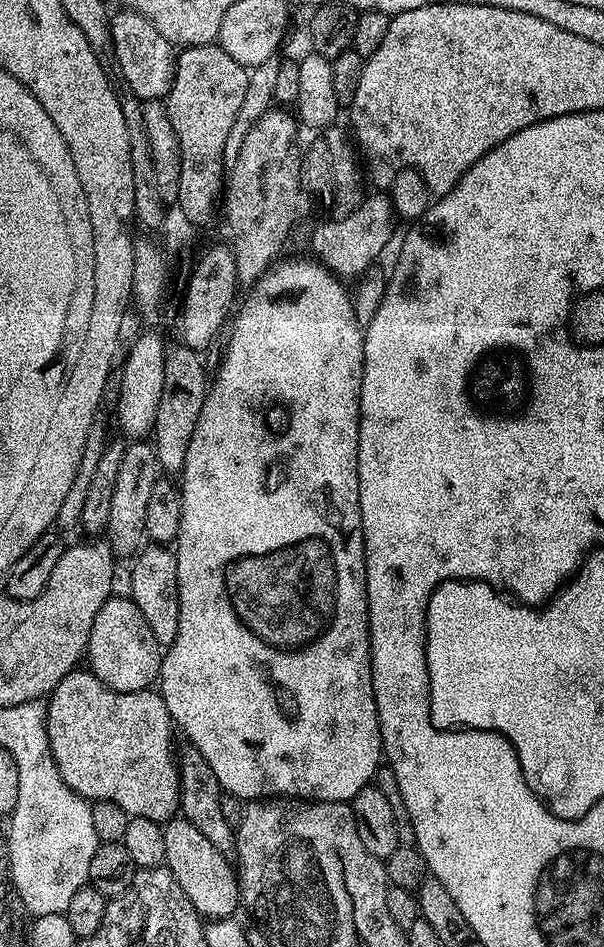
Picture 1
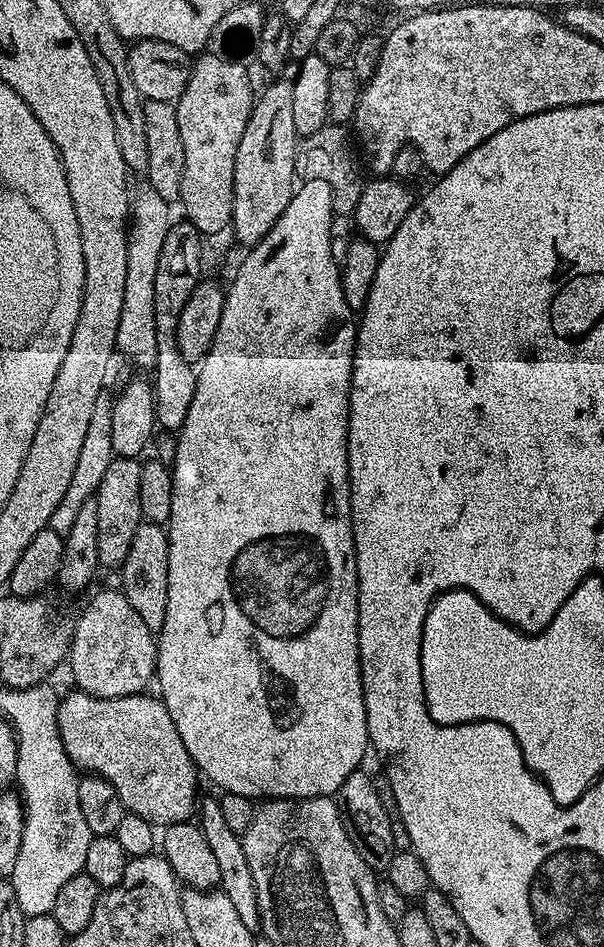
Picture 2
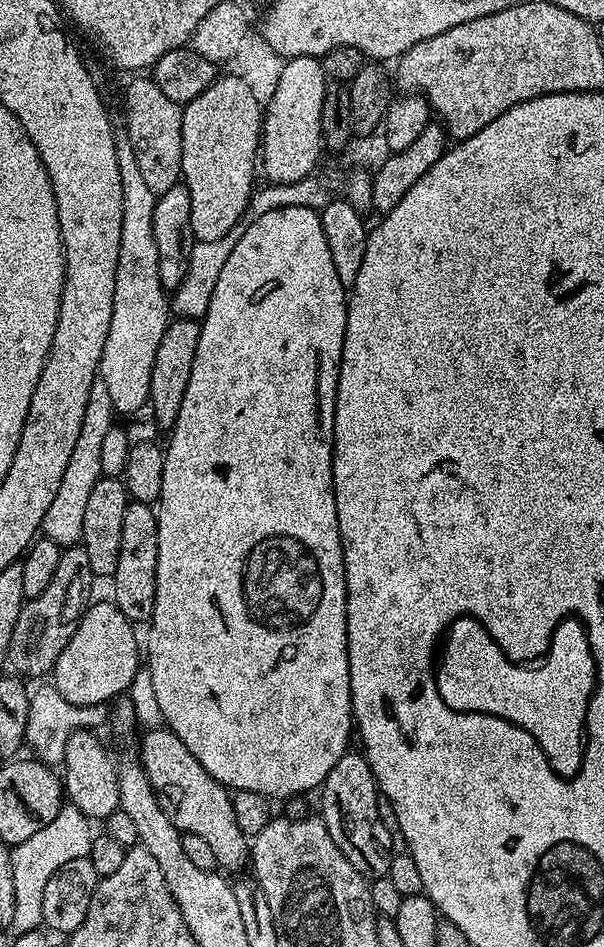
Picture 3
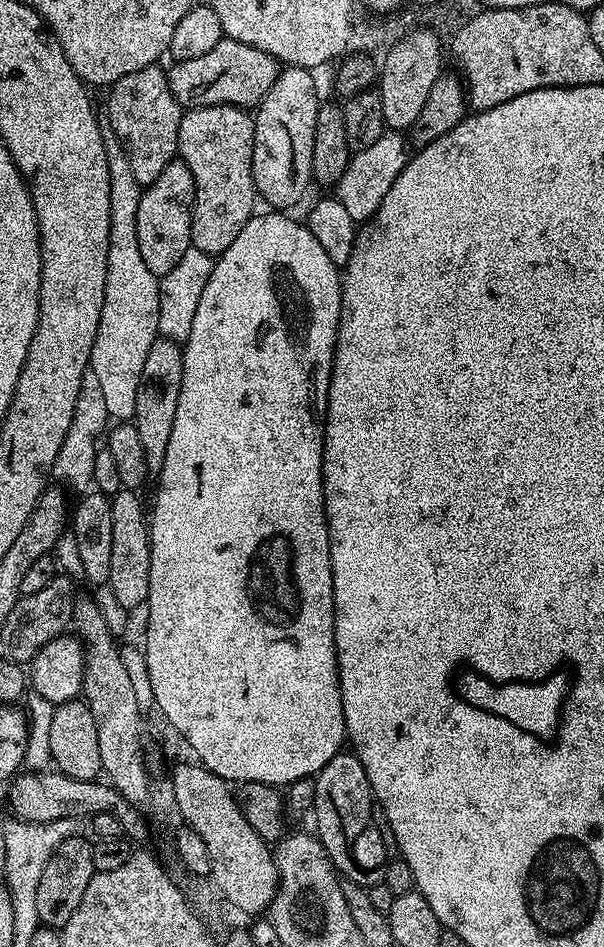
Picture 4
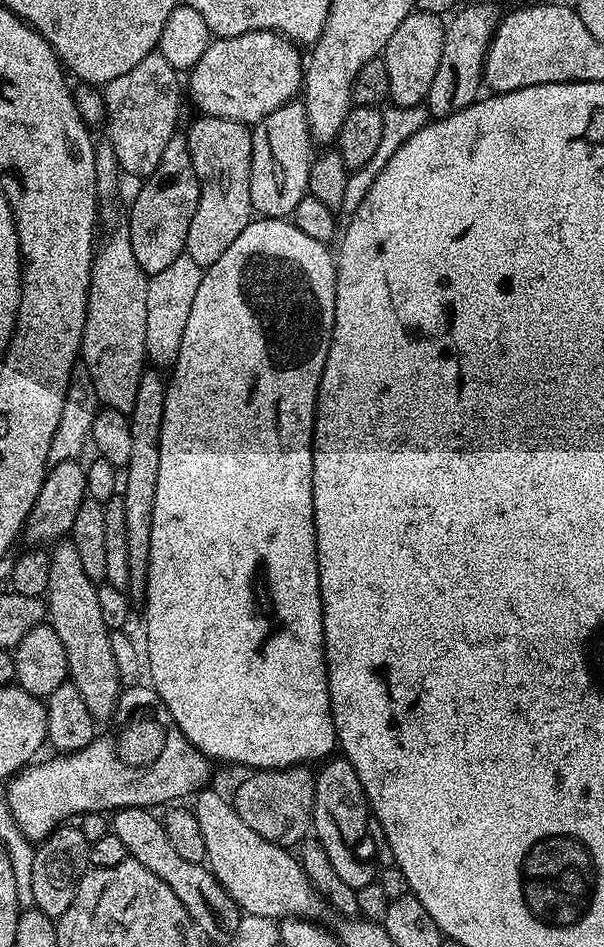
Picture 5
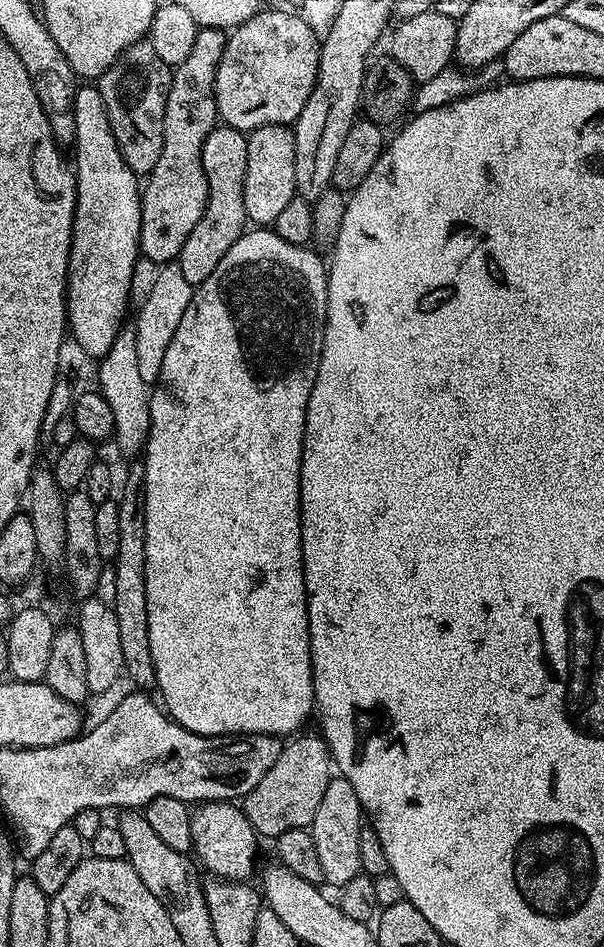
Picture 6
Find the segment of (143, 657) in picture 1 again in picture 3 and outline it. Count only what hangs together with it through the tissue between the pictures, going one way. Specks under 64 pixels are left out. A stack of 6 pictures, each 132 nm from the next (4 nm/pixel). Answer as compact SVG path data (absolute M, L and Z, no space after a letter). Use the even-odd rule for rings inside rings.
M114 602L108 604L89 603L85 607L84 615L80 617L78 626L66 642L66 650L58 654L58 662L52 667L50 680L58 693L66 698L67 702L76 704L78 707L90 707L95 704L107 705L113 698L121 697L129 691L134 682L135 674L142 668L142 644L136 641L137 629L131 620L127 620L118 610Z

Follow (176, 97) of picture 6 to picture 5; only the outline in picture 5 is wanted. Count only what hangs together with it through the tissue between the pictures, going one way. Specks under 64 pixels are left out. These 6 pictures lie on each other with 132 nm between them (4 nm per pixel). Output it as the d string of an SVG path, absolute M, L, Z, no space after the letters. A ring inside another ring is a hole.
M169 151L163 162L143 181L132 200L132 209L127 209L130 246L134 246L134 258L149 278L166 270L174 258L185 255L184 243L190 230L190 222L198 210L200 183L192 169L187 151Z

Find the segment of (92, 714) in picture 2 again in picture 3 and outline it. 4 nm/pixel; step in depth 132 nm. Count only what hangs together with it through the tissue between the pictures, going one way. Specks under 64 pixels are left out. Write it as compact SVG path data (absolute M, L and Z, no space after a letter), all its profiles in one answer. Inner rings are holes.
M167 727L154 728L143 735L138 759L146 778L150 778L150 786L166 818L174 822L180 833L193 832L205 840L212 847L217 865L221 869L225 868L225 873L247 869L250 864L250 840L238 830L229 789L218 783Z

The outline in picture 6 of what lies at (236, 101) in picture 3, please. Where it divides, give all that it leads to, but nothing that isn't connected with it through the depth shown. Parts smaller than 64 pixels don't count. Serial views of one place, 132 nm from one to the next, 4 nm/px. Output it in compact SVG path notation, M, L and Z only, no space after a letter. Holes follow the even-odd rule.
M217 126L202 146L202 166L208 183L208 201L198 226L190 230L190 238L186 238L186 246L182 246L178 257L186 282L193 286L199 286L206 282L206 278L210 278L210 274L214 274L218 262L226 258L226 250L230 250L230 246L234 246L234 242L238 242L238 238L246 231L248 215L244 205L244 183L247 149L247 135L227 126Z

